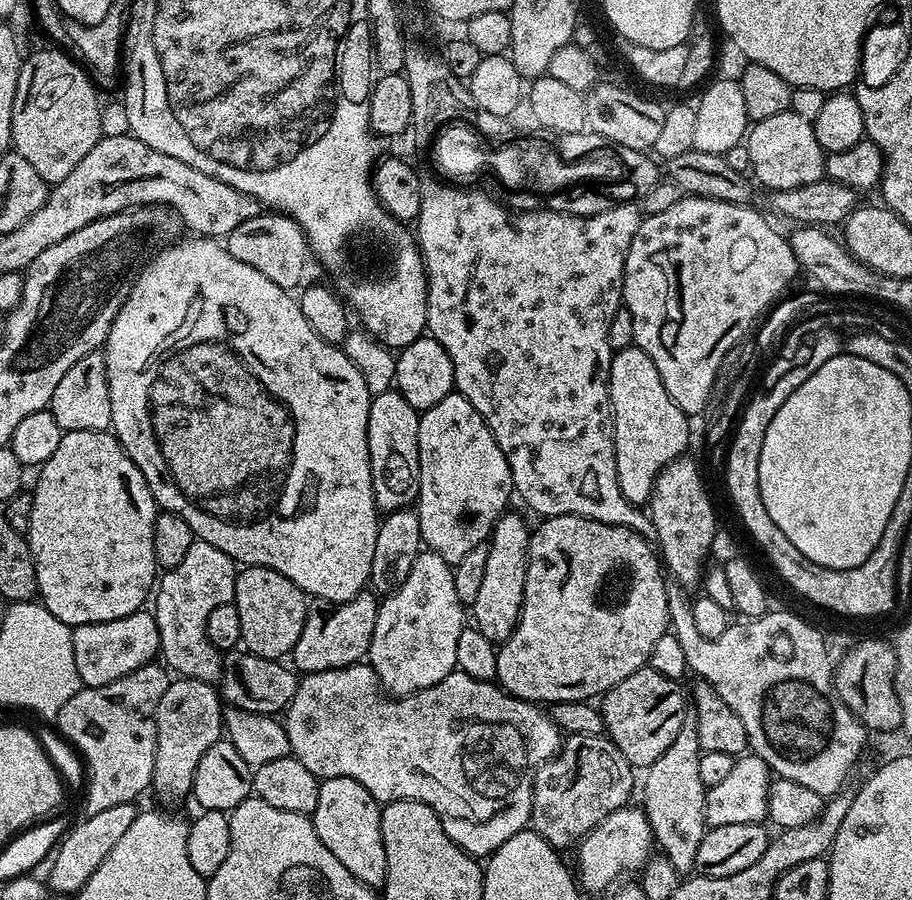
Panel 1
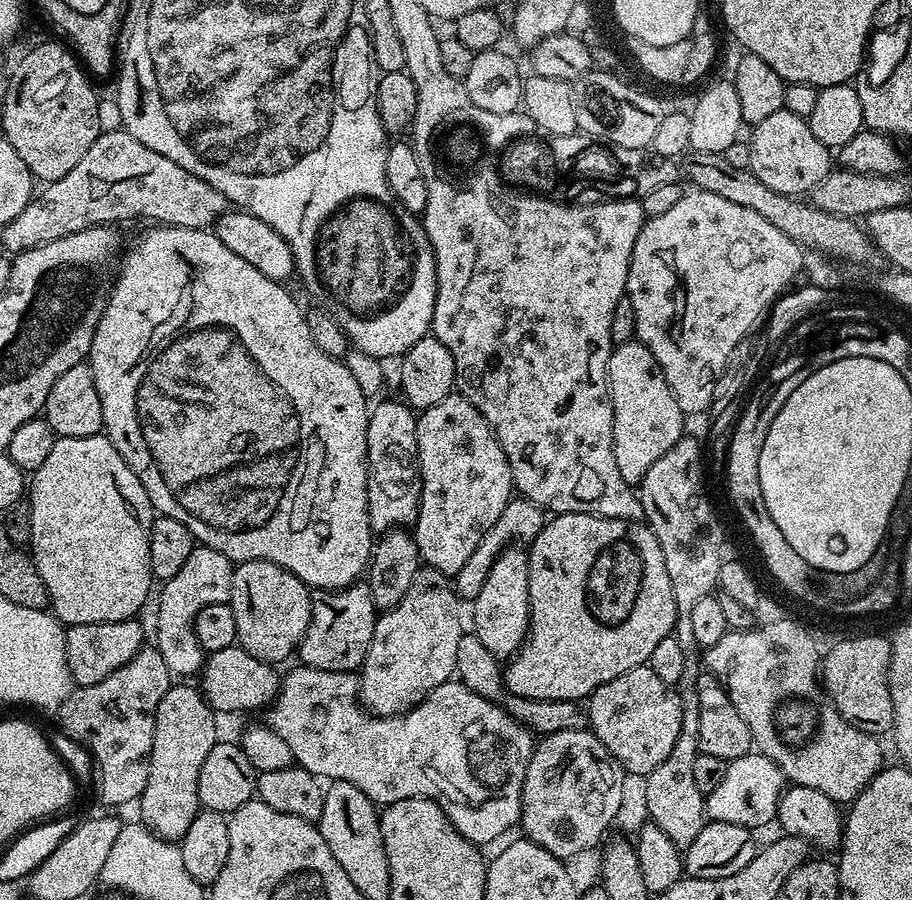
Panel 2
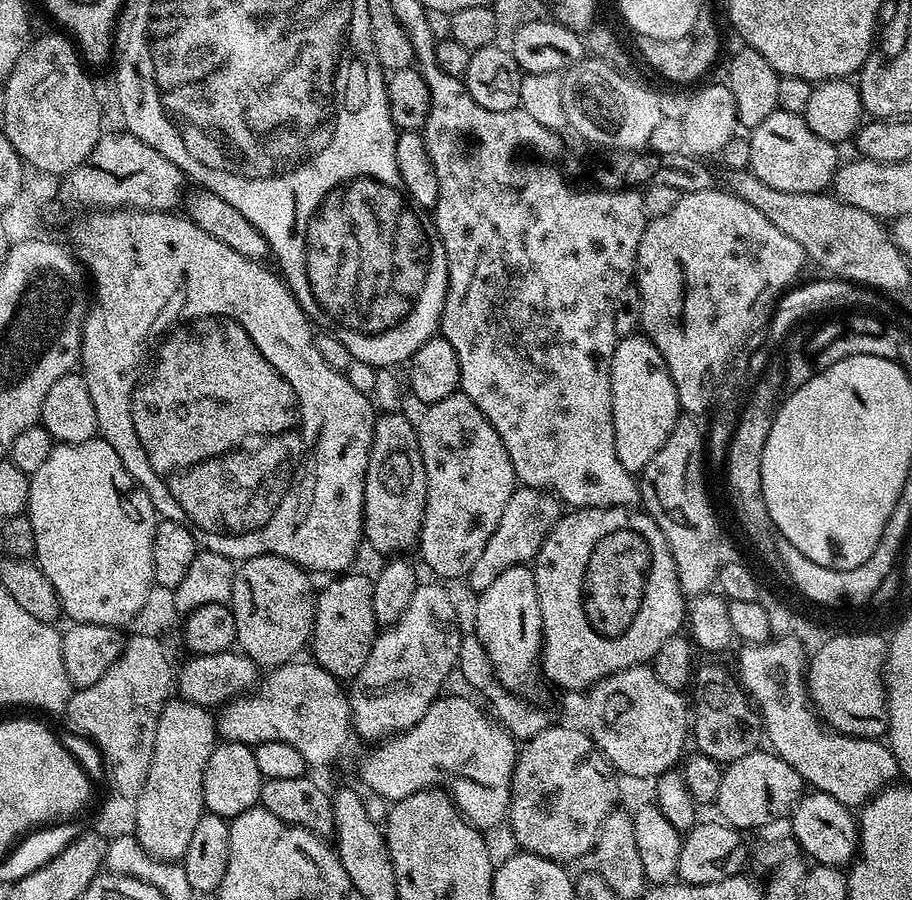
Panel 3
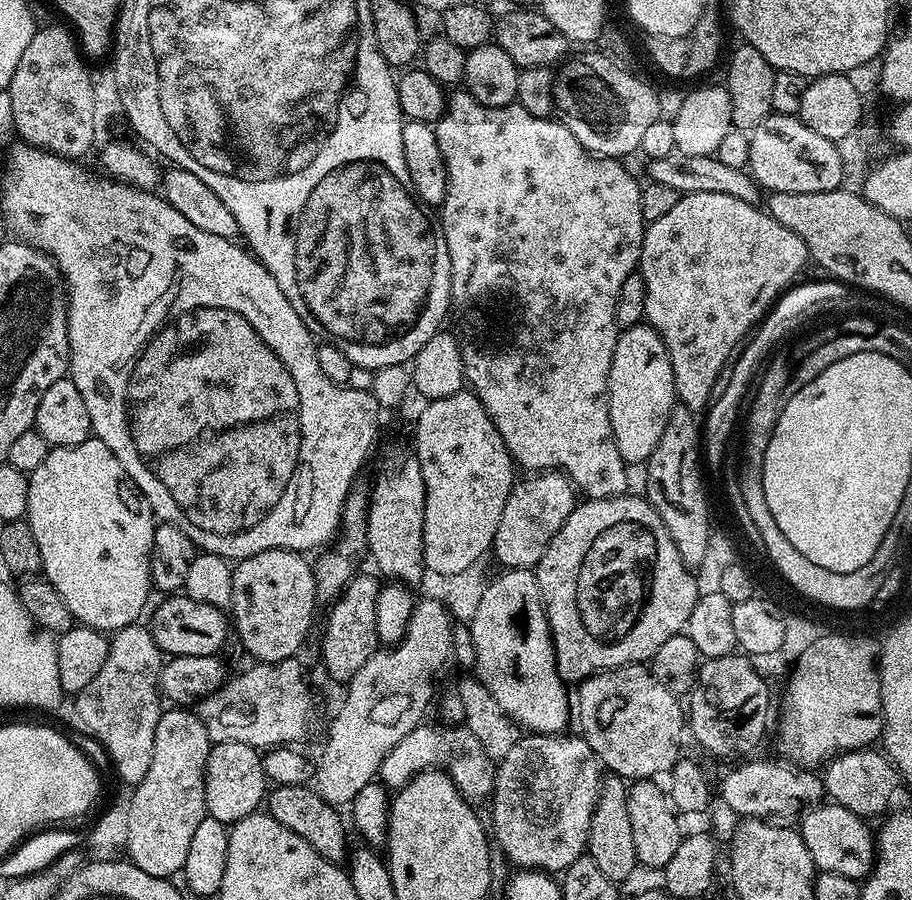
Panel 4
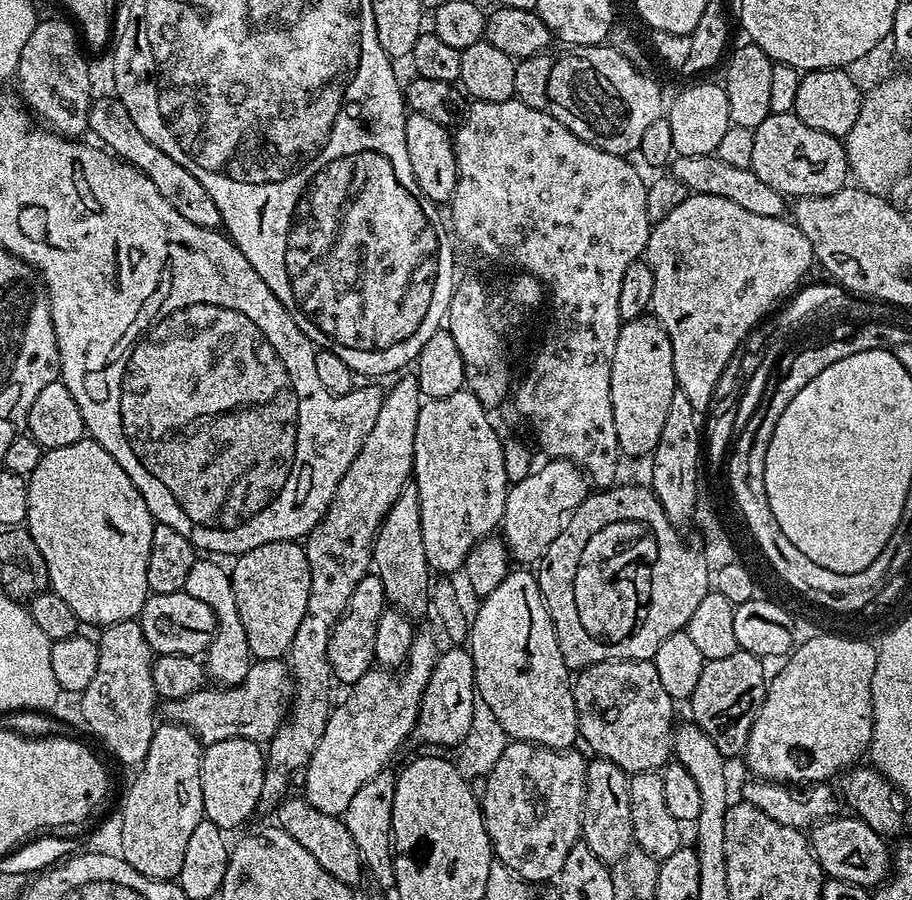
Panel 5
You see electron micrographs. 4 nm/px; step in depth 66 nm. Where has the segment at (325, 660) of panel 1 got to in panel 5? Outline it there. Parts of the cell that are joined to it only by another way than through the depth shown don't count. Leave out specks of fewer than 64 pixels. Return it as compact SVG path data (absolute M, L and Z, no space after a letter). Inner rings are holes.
M375 574L364 576L362 582L358 582L358 586L354 588L347 610L342 613L340 621L330 634L330 670L339 683L341 680L345 686L357 684L367 672L373 671L376 664L374 641L378 635L378 618L382 618L385 607L382 578Z

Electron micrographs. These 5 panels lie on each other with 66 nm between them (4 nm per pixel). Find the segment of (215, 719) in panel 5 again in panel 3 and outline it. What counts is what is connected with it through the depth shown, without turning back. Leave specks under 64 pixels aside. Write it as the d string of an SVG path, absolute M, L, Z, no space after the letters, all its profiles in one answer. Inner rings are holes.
M289 662L279 664L271 669L268 676L259 681L256 687L243 696L235 696L223 705L218 712L218 732L225 741L237 744L257 746L268 742L282 742L292 746L308 766L320 768L323 764L332 764L339 756L344 756L352 748L354 729L352 726L352 712L348 709L348 692L345 685L326 670L319 668L315 662L300 664Z

